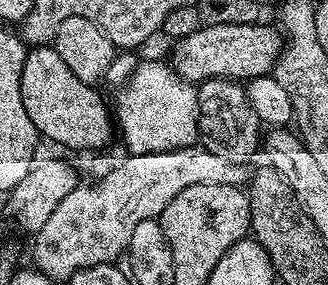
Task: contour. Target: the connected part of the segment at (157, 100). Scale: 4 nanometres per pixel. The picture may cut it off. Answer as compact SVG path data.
M159 61L139 63L131 80L119 94L119 113L117 109L117 129L123 132L127 153L163 153L167 149L185 149L192 144L191 136L196 136L199 128L199 102L193 99L192 82L178 77L170 64Z

